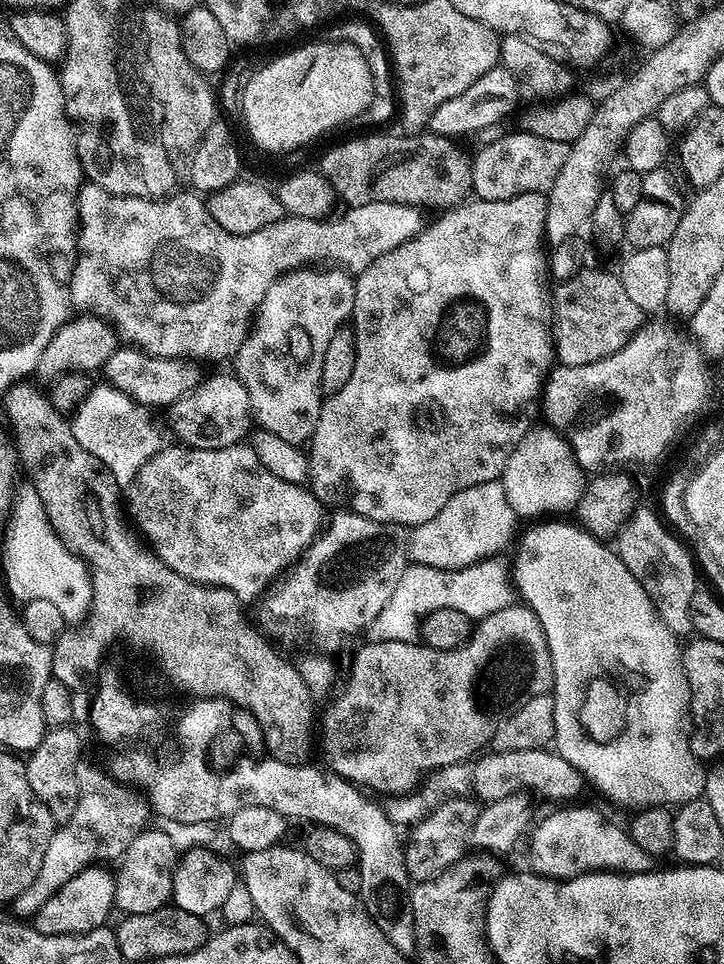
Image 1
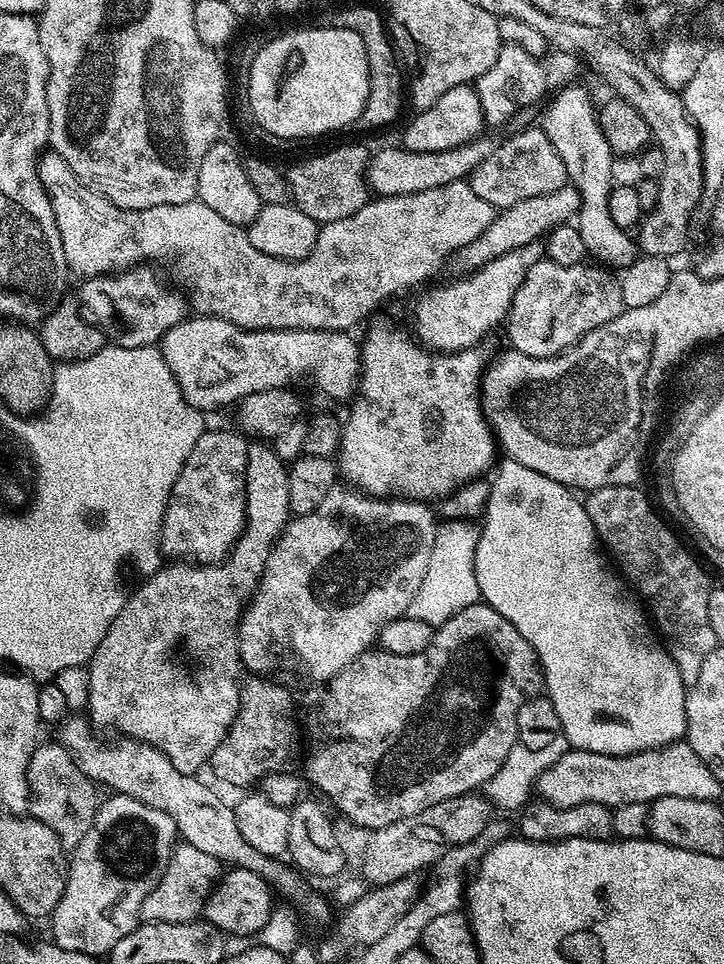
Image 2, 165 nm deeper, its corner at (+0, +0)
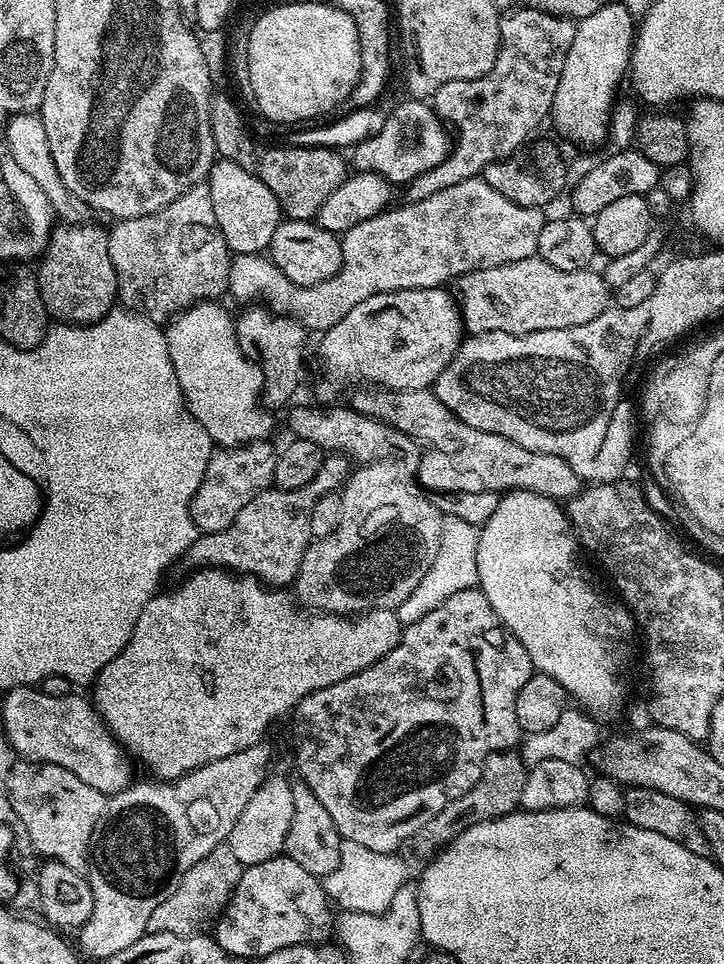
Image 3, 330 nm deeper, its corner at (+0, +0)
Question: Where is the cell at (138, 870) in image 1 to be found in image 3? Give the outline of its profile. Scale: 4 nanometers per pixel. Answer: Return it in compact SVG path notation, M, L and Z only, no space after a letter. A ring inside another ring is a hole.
M227 843L219 844L202 862L194 862L190 870L186 870L186 878L178 882L178 890L166 898L150 914L148 931L158 934L178 934L179 936L195 936L211 929L224 913L224 907L230 902L234 890L238 886L238 878L242 878L245 865L234 858Z

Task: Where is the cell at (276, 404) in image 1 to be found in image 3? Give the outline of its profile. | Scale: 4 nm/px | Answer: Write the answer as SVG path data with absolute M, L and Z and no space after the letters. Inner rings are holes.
M269 439L255 440L254 443L241 444L239 448L217 447L213 451L202 486L191 502L191 517L201 533L224 530L250 498L273 485L280 450L272 443Z

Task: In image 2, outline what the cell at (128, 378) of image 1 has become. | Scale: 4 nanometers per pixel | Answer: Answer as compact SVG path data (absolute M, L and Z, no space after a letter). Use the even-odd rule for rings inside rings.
M192 314L166 330L158 347L162 358L166 358L166 366L170 366L186 402L190 402L190 406L195 408L209 410L208 408L224 408L232 403L235 405L244 397L258 394L262 390L295 385L295 380L300 380L303 376L330 399L351 401L360 383L360 344L352 341L350 337L348 332L322 330L250 330L234 326L217 316Z

